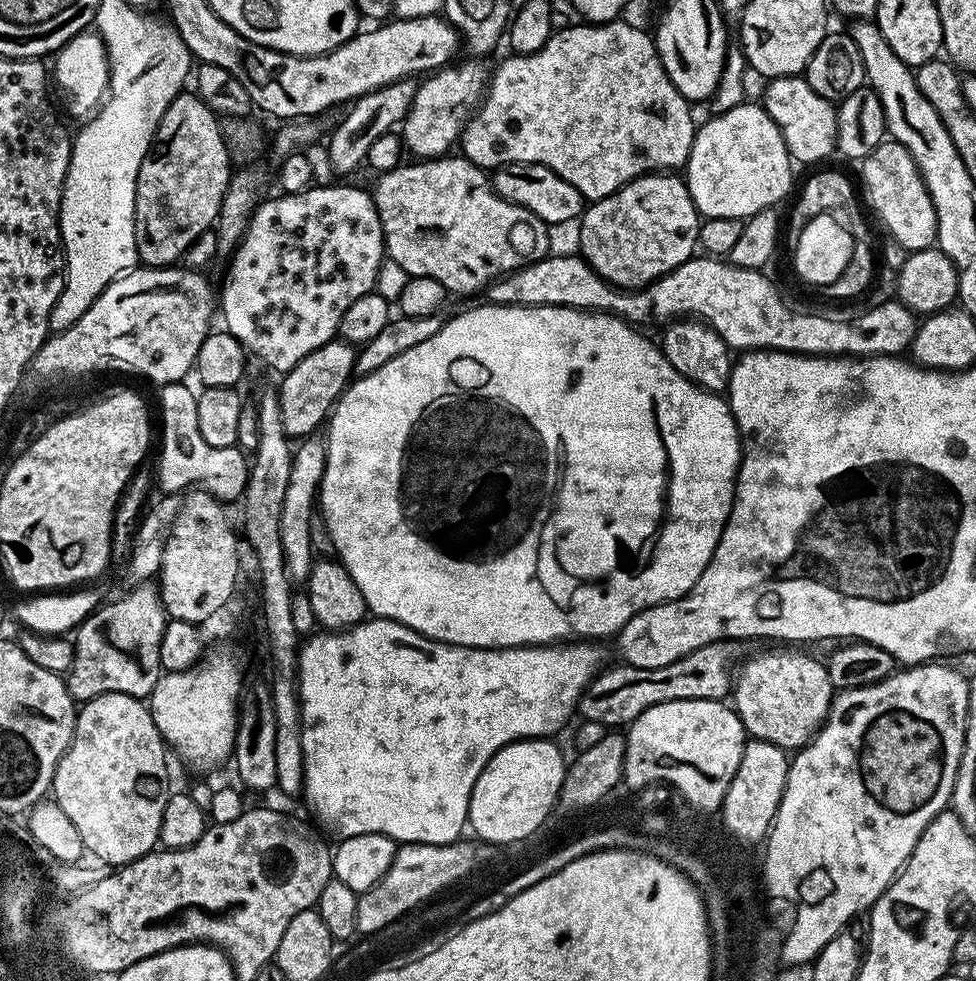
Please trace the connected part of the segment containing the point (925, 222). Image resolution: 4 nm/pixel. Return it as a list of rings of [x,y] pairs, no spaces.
[[[888,138],[862,161],[864,184],[872,199],[872,208],[880,215],[880,220],[892,231],[892,236],[908,248],[909,253],[920,252],[936,244],[936,215],[934,202],[920,176],[914,158],[901,144]]]

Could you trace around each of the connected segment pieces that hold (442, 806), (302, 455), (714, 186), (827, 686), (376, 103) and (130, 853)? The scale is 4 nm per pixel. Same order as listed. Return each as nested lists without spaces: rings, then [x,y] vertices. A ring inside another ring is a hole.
[[[368,618],[363,622],[355,624],[353,628],[343,630],[324,630],[319,634],[313,634],[300,644],[298,648],[298,659],[296,662],[296,679],[298,681],[298,691],[300,693],[300,733],[302,734],[302,750],[304,751],[304,791],[303,795],[308,796],[308,804],[316,811],[316,816],[328,828],[333,828],[337,832],[337,837],[357,836],[358,834],[382,834],[389,836],[391,840],[406,844],[455,844],[461,839],[460,831],[468,824],[468,807],[470,798],[474,790],[474,782],[478,782],[478,774],[502,750],[507,744],[512,744],[516,740],[535,740],[537,738],[552,738],[556,731],[571,718],[572,712],[577,711],[580,703],[580,696],[588,688],[588,683],[596,676],[599,676],[604,664],[604,652],[596,642],[553,642],[543,646],[529,646],[526,648],[464,648],[460,644],[447,644],[441,640],[432,640],[428,636],[423,636],[420,632],[400,624],[397,620],[385,620],[383,618]]]
[[[313,434],[295,445],[290,466],[290,486],[286,488],[286,502],[282,504],[282,550],[286,554],[286,570],[293,582],[307,581],[314,563],[311,528],[314,525],[312,507],[318,504],[320,483],[326,470],[325,437]],[[300,444],[300,445],[299,445]]]
[[[745,102],[726,110],[726,114],[709,115],[705,124],[696,129],[696,137],[688,150],[686,183],[692,201],[701,217],[738,218],[758,214],[762,210],[779,205],[779,200],[792,188],[794,161],[788,154],[788,147],[770,114],[759,103]]]
[[[760,652],[750,656],[739,665],[730,692],[745,733],[753,740],[770,742],[785,750],[803,748],[819,732],[832,705],[834,689],[826,663],[802,652]]]
[[[415,79],[399,80],[385,88],[367,92],[347,109],[349,112],[345,114],[344,121],[333,130],[332,137],[328,136],[326,140],[330,165],[336,174],[352,172],[360,163],[363,165],[367,161],[370,146],[377,142],[378,138],[391,133],[407,116],[417,87]]]
[[[104,693],[79,705],[72,740],[58,762],[50,792],[54,803],[74,822],[78,834],[82,834],[85,849],[93,852],[101,865],[123,866],[157,847],[162,814],[170,795],[164,752],[165,742],[143,699],[124,693]]]

